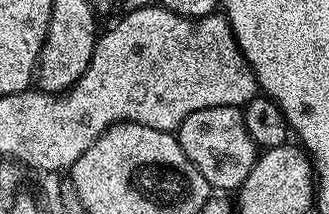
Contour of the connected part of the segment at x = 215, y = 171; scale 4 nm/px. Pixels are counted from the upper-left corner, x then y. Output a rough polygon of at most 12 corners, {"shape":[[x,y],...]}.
{"shape":[[241,108],[180,122],[188,160],[220,193],[240,188],[258,148]]}

